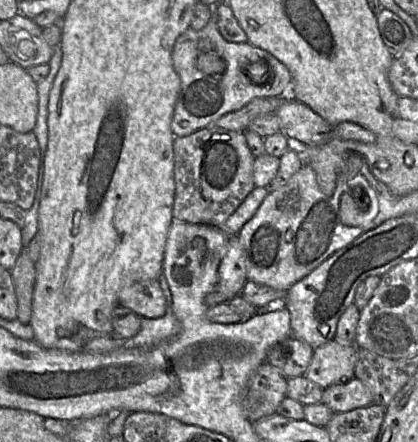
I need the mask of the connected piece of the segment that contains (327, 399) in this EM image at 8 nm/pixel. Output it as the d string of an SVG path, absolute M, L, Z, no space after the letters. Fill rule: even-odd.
M357 378L345 384L335 384L323 389L321 402L334 413L343 413L369 406L373 403L370 390Z

